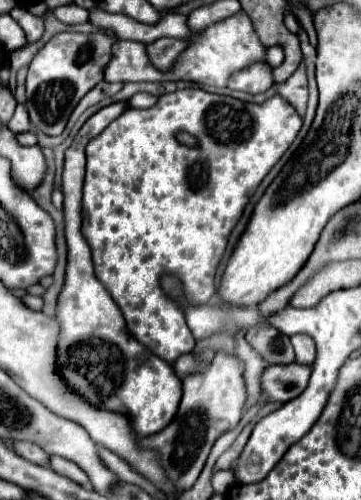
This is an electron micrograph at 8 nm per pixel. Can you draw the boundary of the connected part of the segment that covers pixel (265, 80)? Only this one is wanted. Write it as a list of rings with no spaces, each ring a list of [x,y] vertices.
[[[262,63],[262,65],[252,65],[250,69],[244,69],[244,73],[236,73],[236,77],[230,77],[228,87],[236,91],[246,91],[246,93],[264,93],[274,85],[272,81],[272,67]]]

